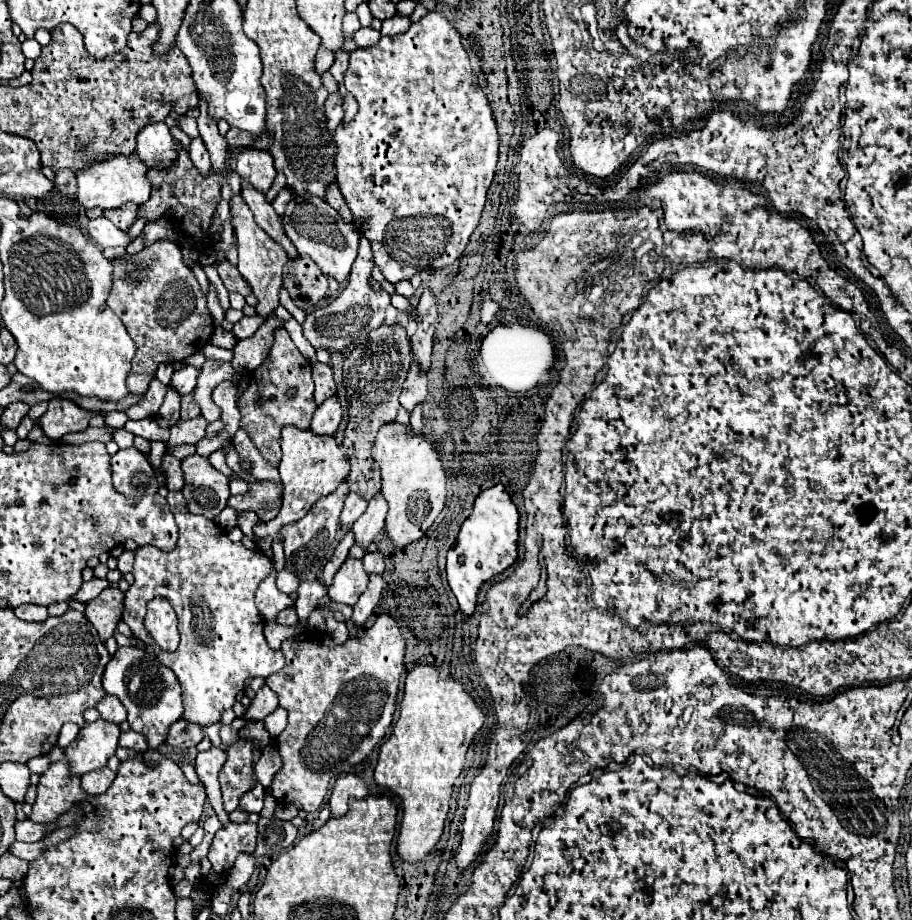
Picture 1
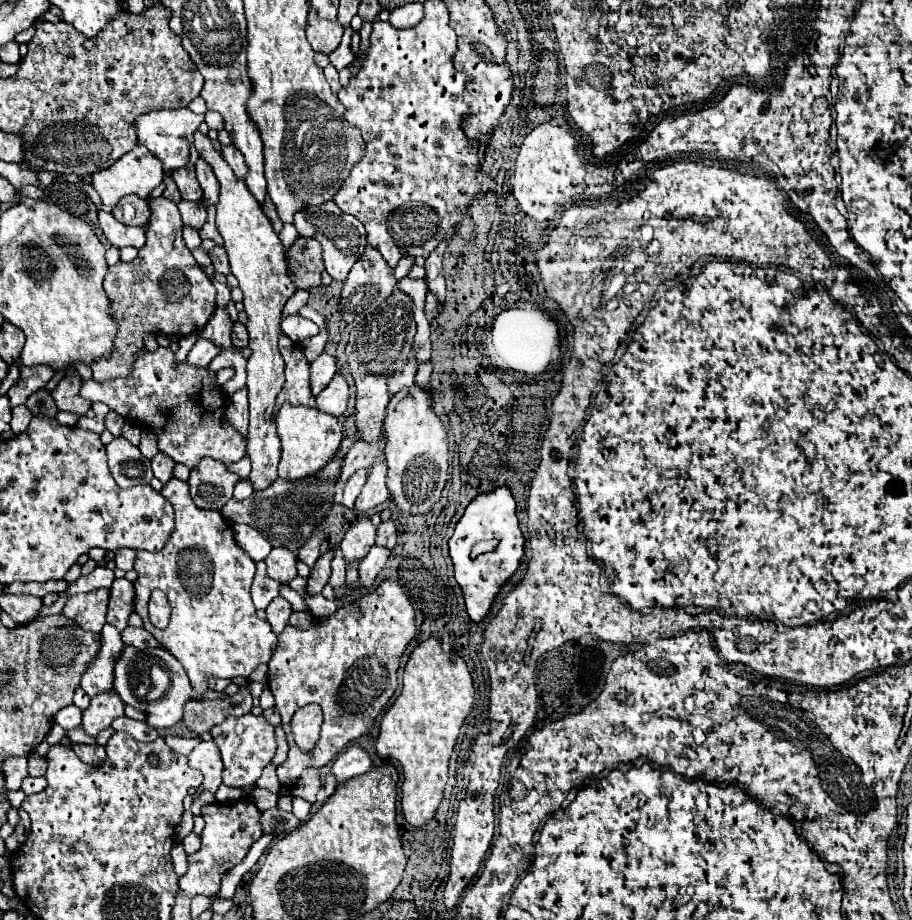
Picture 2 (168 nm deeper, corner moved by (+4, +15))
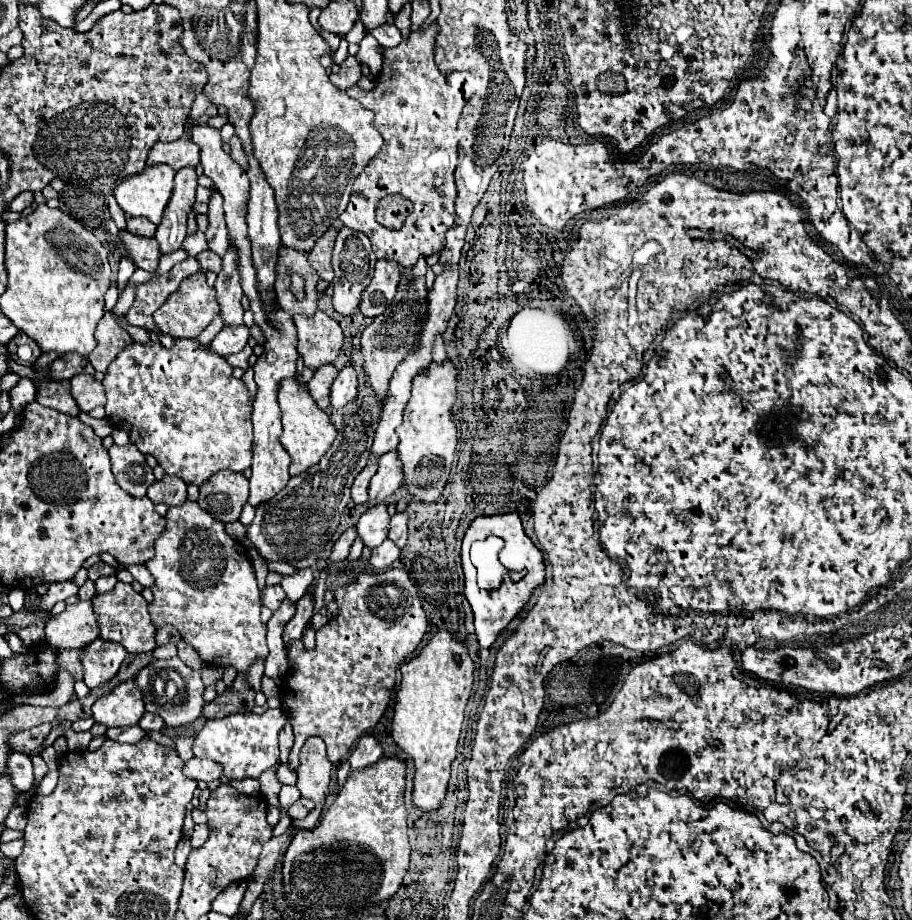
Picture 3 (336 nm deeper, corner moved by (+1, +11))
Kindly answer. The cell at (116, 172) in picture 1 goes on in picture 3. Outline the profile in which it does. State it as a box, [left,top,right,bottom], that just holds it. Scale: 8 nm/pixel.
[115,165,175,225]

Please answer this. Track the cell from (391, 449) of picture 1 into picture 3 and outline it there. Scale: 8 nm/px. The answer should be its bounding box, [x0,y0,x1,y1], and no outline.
[397,359,457,503]

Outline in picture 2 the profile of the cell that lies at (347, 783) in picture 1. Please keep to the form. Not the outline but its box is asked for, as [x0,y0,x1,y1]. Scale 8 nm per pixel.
[332,745,372,785]

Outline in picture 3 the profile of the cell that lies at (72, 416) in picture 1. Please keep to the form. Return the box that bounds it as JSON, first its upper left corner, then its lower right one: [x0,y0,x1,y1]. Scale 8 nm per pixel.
[71,373,107,413]

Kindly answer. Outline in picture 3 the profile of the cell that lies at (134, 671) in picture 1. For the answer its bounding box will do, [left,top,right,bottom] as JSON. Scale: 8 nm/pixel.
[135,657,205,727]

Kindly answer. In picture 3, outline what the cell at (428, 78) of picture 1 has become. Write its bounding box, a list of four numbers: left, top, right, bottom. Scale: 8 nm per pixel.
[339,23,467,267]

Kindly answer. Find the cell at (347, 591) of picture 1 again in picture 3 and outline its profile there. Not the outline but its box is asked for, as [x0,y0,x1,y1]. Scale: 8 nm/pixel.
[357,503,391,547]

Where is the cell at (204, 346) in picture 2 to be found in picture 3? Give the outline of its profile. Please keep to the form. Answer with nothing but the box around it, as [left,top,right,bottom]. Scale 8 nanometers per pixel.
[211,325,251,357]

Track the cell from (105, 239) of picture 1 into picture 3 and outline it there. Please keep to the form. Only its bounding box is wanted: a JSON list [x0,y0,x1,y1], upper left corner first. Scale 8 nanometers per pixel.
[121,231,159,273]

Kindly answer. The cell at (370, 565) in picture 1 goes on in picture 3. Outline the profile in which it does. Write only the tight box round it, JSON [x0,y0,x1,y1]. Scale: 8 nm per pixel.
[389,513,407,547]

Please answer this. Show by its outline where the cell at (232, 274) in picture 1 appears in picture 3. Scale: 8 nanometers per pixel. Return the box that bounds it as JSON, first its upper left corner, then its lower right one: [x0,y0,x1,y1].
[197,249,221,273]

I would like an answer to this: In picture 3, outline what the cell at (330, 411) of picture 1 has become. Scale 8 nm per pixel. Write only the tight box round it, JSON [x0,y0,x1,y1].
[331,363,357,409]

